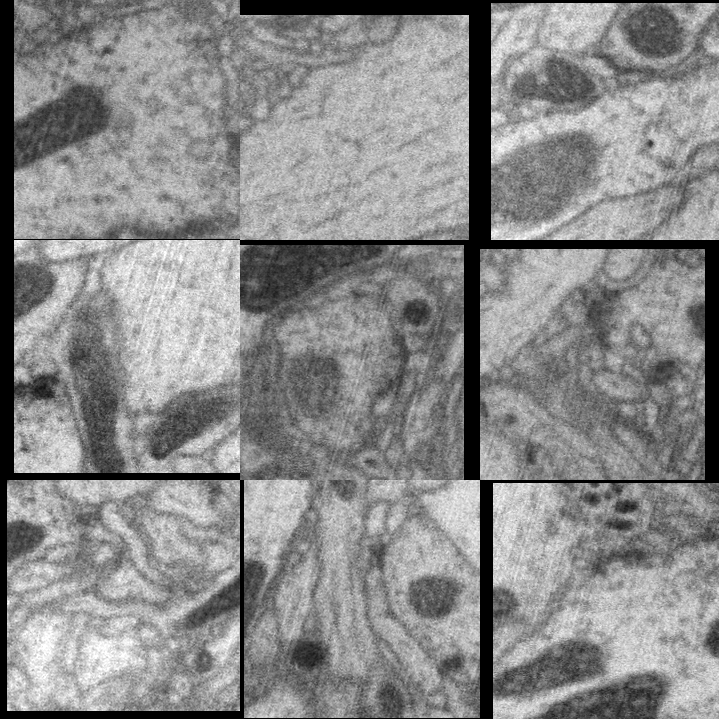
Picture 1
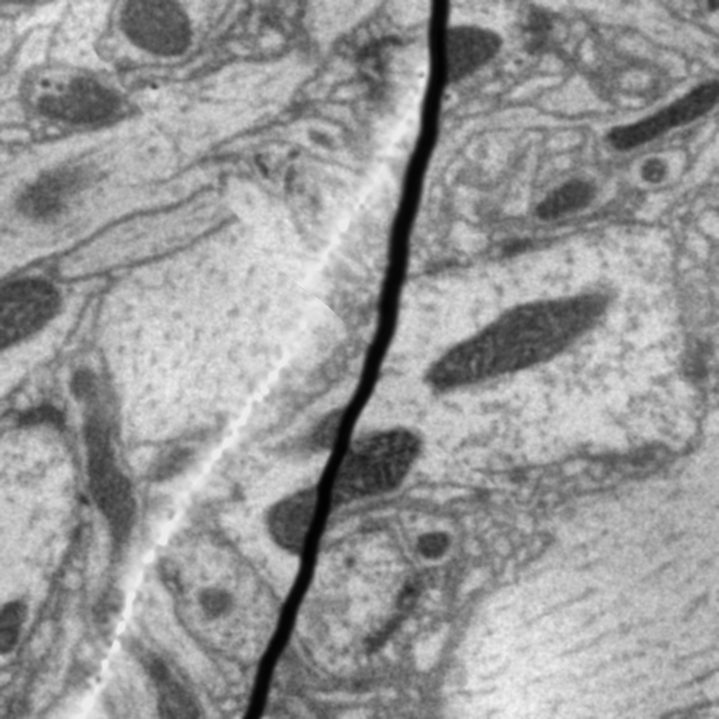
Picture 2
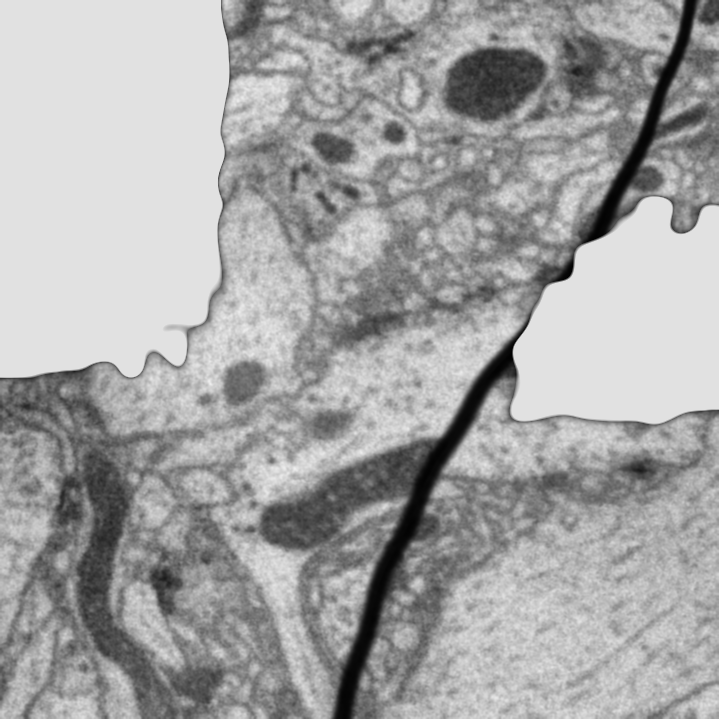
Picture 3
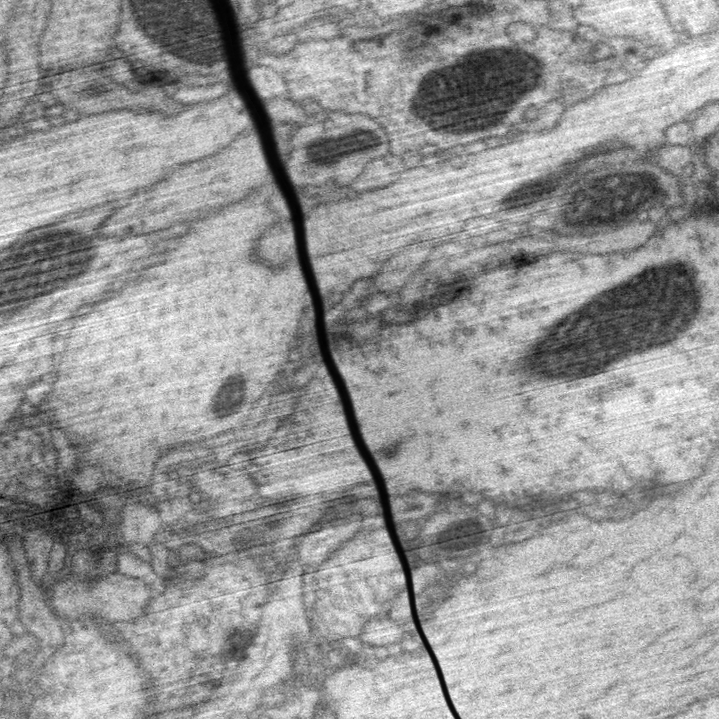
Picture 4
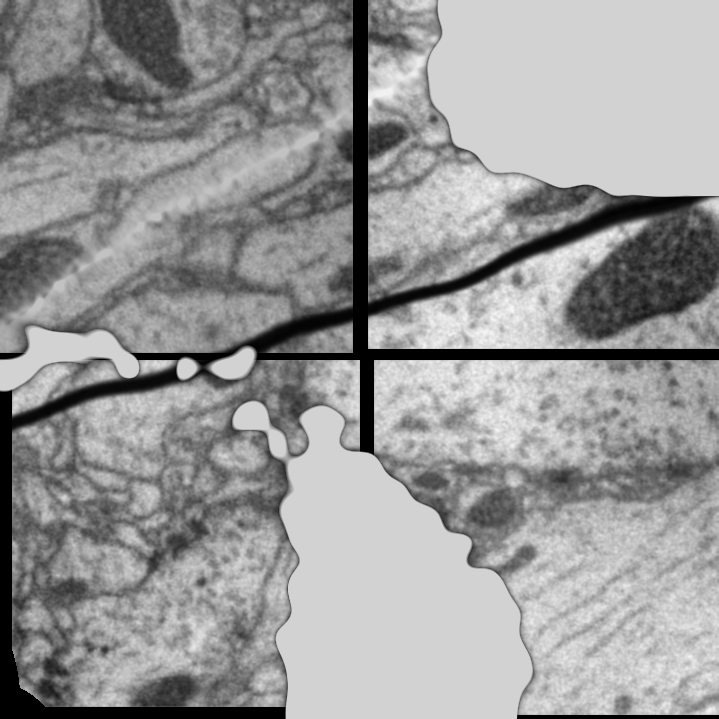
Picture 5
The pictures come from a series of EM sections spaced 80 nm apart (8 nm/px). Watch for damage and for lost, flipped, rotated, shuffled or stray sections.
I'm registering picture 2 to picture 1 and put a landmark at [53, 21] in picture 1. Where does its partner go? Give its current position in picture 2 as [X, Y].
[495, 243]

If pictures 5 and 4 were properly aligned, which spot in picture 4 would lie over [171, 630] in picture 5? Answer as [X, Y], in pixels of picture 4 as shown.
[165, 652]

